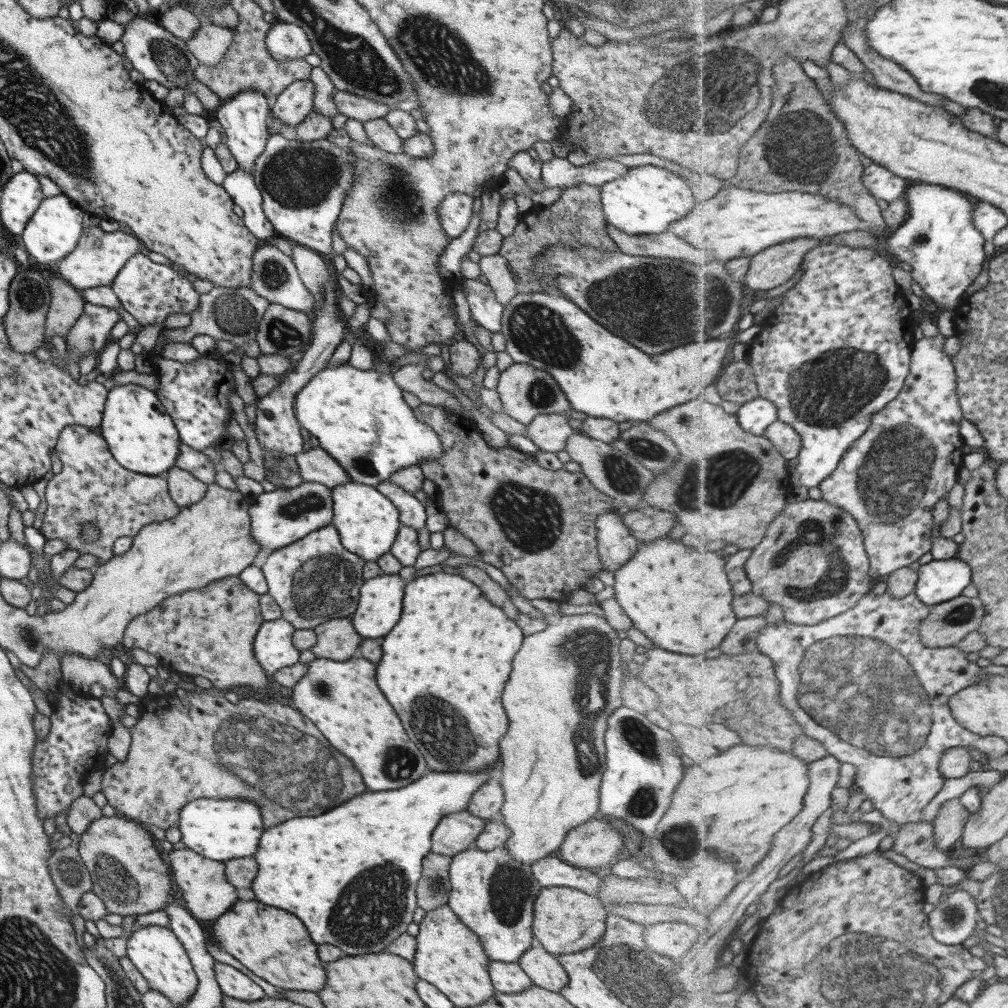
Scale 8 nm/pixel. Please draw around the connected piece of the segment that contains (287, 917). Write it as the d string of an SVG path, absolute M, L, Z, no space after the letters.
M235 902L215 919L210 933L212 942L238 960L277 990L308 990L317 992L324 985L326 976L303 924L285 910L275 910L259 902Z

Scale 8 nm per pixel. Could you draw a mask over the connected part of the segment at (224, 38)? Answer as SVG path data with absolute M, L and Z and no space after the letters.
M211 23L200 25L195 34L188 38L185 49L194 54L198 64L215 66L230 45L234 30Z

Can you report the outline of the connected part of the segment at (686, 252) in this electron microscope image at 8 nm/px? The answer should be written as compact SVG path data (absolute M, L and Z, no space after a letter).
M607 224L604 229L607 236L617 245L618 250L629 256L673 258L673 260L685 260L691 264L699 264L703 260L707 264L707 260L716 260L707 250L705 252L695 250L695 246L685 244L679 236L669 230L657 234L632 235Z

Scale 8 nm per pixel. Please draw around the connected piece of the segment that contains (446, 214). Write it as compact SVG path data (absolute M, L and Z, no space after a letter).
M451 193L442 198L436 211L440 227L449 240L457 238L467 228L474 201L471 195L461 193Z

